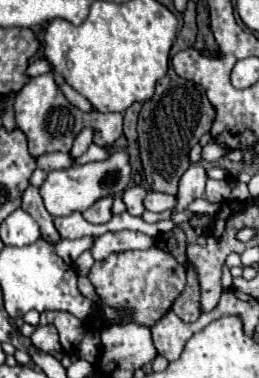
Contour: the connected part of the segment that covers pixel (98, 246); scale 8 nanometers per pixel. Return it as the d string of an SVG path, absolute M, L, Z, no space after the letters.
M105 232L99 236L91 248L91 254L95 260L105 260L113 252L125 252L125 250L135 250L135 248L151 248L153 238L145 236L141 232Z

